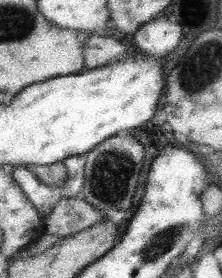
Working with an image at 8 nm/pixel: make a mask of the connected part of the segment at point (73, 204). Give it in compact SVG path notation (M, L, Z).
M83 197L63 198L53 207L51 215L44 218L44 231L49 235L59 235L61 239L75 237L75 233L81 233L95 223L99 225L105 221L107 215L100 212Z

